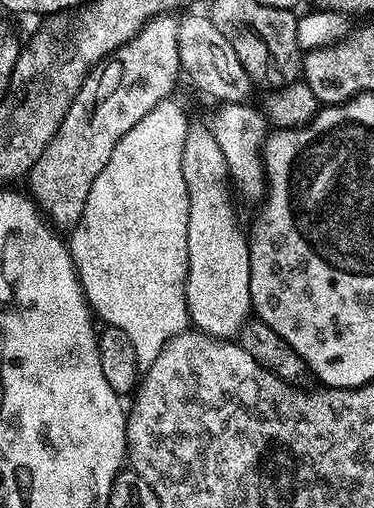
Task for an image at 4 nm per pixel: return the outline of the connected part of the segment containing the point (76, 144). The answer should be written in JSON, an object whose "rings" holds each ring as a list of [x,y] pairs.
{"rings":[[[162,16],[150,20],[127,44],[101,59],[83,80],[67,116],[59,124],[55,136],[43,148],[43,156],[29,169],[28,193],[42,215],[54,227],[72,228],[83,216],[83,204],[91,193],[95,176],[103,172],[115,144],[143,116],[170,97],[170,90],[182,73],[177,40],[178,19]]]}

